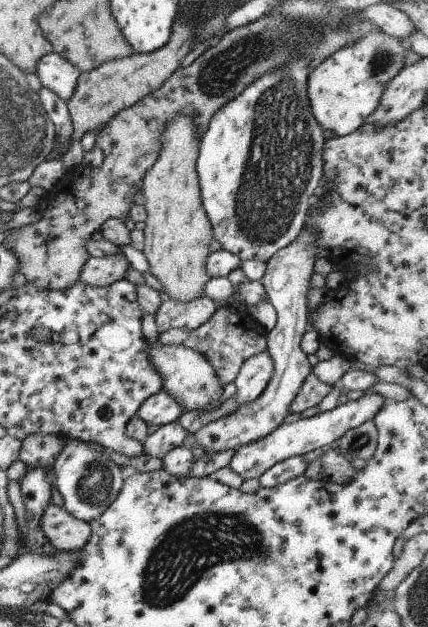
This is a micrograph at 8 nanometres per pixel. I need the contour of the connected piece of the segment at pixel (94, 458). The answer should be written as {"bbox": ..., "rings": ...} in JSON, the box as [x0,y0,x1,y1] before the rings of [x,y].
{"bbox":[53,438,125,523],"rings":[[[67,438],[66,446],[62,449],[53,468],[55,470],[53,486],[62,494],[63,508],[71,516],[86,523],[96,519],[107,510],[110,504],[115,502],[125,482],[121,467],[114,463],[106,453],[98,453],[92,444],[76,439]]]}

